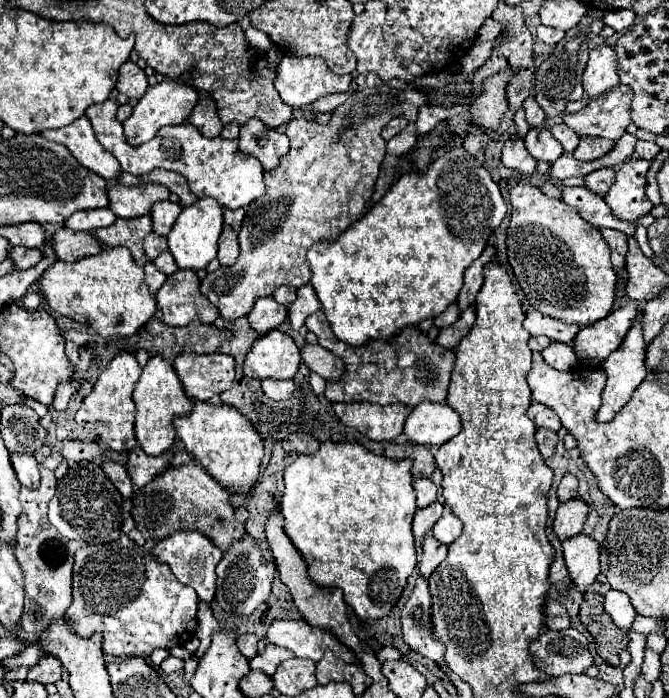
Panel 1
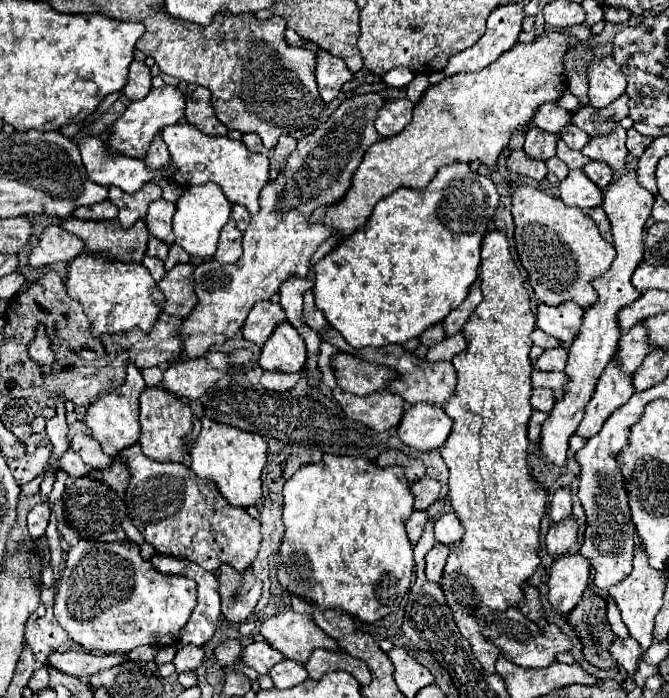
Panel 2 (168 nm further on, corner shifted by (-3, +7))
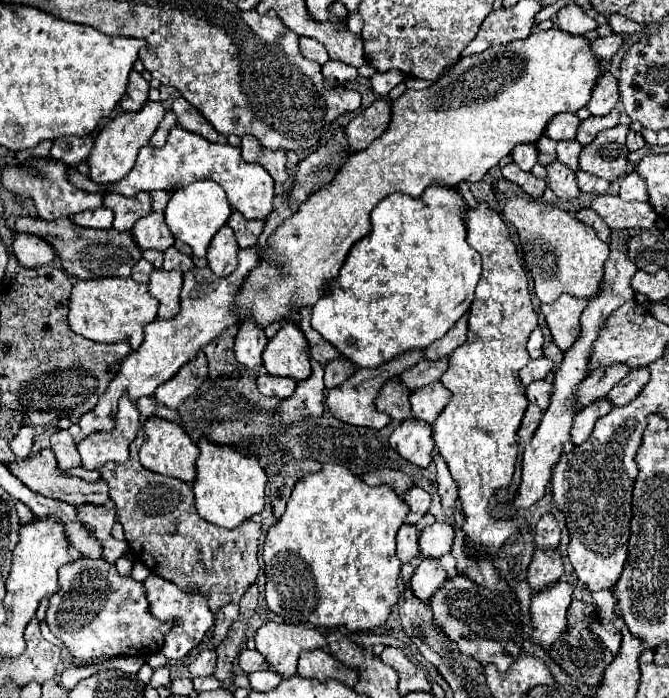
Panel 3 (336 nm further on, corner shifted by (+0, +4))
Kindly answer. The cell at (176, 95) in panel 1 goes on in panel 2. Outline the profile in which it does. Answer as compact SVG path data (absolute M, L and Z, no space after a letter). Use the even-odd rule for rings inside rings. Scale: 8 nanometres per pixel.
M176 86L152 88L144 100L130 102L128 108L124 110L124 114L112 124L112 130L110 130L108 138L106 138L108 152L114 152L114 154L118 152L118 154L124 154L124 156L130 156L130 158L144 160L156 132L160 128L176 124L176 122L180 122L184 118L184 106L186 106L186 100L184 100L182 92Z

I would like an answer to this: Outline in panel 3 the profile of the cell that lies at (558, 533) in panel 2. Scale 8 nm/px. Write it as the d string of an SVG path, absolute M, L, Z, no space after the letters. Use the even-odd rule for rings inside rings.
M535 549L533 561L527 571L527 581L533 591L539 591L563 575L563 559L559 551Z

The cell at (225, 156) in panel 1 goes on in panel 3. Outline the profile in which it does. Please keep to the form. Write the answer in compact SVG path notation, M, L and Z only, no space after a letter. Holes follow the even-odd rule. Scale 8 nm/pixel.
M177 125L169 131L165 147L159 149L159 183L147 183L147 187L175 191L201 179L219 183L227 193L229 205L247 219L267 219L273 209L273 179L263 167L247 163L241 157L239 147L229 143L211 143L205 137Z

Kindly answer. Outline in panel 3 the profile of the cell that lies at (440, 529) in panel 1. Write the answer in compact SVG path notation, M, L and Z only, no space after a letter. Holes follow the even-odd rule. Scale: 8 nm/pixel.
M437 521L431 527L425 527L425 531L419 537L419 549L425 557L443 557L451 553L453 543L453 525L445 521Z

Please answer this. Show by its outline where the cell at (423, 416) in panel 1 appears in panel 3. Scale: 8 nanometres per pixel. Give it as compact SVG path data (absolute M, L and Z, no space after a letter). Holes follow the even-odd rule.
M419 419L403 421L389 437L389 445L409 463L427 467L433 461L433 425Z

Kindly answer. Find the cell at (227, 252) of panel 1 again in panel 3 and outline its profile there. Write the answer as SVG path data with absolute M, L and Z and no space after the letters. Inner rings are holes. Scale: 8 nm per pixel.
M229 225L221 227L217 231L217 235L213 237L209 251L207 251L207 261L209 261L209 269L215 271L217 277L227 277L235 271L237 267L237 241L235 235L231 231Z

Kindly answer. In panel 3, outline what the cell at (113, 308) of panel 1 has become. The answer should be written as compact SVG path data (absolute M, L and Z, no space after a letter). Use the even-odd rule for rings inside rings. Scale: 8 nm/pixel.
M103 277L103 279L77 279L69 297L69 327L97 343L131 341L137 349L143 343L143 327L157 317L159 301L151 297L145 283L137 283L133 277Z

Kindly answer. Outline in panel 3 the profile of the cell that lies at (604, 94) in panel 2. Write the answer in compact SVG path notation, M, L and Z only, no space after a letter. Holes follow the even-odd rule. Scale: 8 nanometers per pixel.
M603 71L603 75L597 79L591 99L585 105L591 115L607 115L619 101L619 91L617 91L617 79L613 73Z

